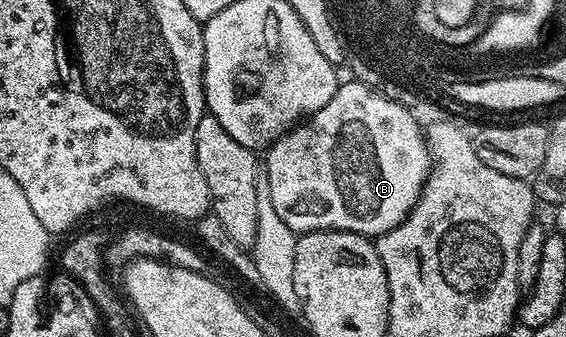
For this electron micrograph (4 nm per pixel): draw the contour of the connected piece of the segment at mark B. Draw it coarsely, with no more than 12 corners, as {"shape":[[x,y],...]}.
{"shape":[[356,80],[269,145],[293,233],[375,239],[432,171],[411,108]]}

